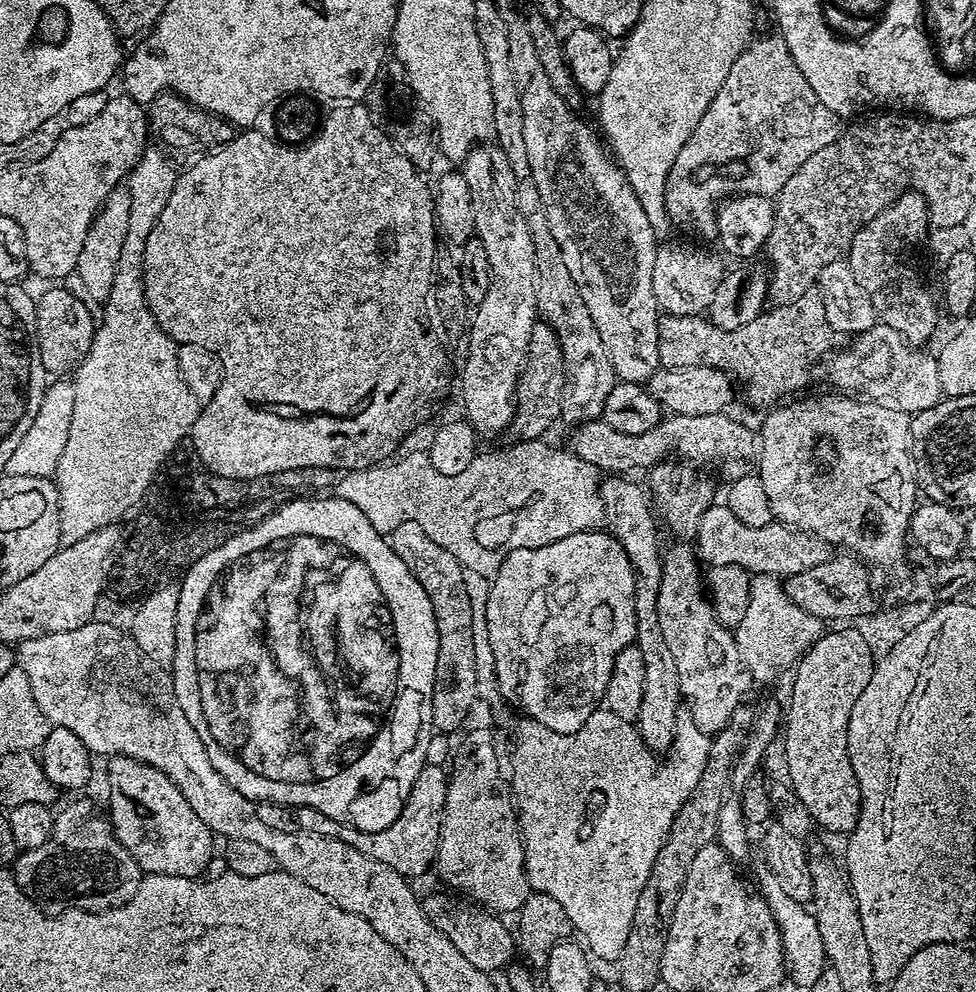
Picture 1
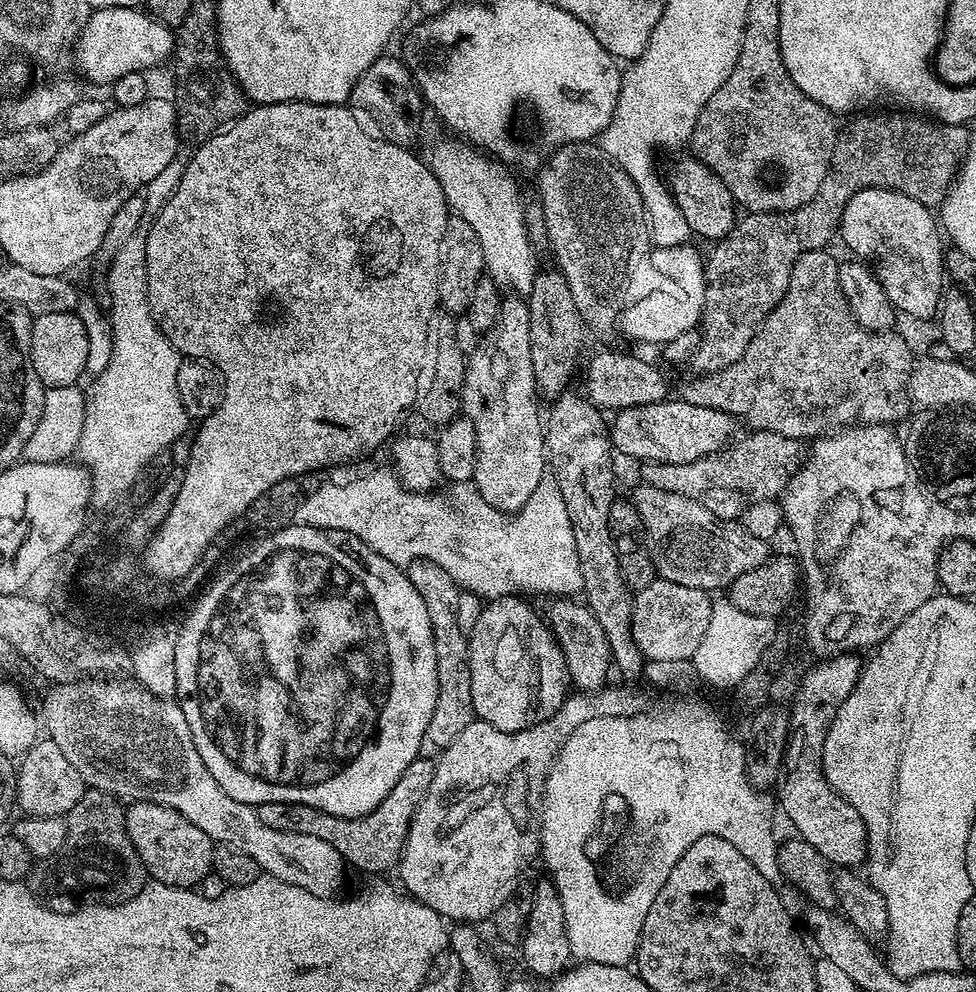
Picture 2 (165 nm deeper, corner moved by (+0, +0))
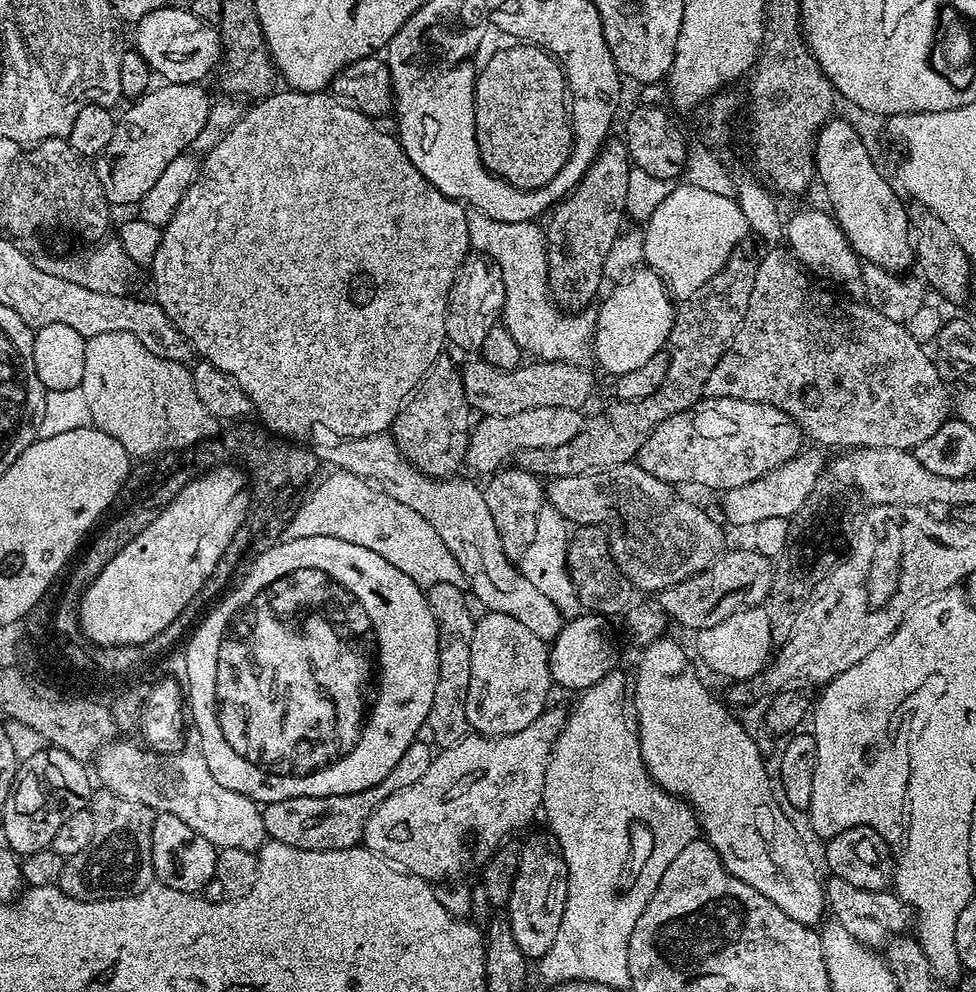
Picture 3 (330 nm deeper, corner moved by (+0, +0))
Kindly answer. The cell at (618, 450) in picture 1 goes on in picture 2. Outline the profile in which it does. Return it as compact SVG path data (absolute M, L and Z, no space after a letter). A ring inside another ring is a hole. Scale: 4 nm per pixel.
M752 430L745 440L737 439L727 448L685 464L645 463L643 483L658 490L682 494L726 520L740 518L751 504L775 501L784 491L788 479L802 463L801 441L791 440L770 430Z

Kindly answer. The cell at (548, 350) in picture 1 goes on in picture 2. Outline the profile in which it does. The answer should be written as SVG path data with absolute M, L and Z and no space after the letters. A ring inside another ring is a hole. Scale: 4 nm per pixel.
M560 270L537 271L532 289L526 293L528 321L530 322L530 362L537 389L551 398L565 391L564 383L576 368L580 356L580 343L584 340L586 325L574 302L568 279Z

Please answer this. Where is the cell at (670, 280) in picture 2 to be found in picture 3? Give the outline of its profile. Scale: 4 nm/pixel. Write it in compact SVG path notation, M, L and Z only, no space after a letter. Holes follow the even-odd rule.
M637 267L617 284L620 285L601 302L600 313L594 316L596 360L612 378L638 370L638 366L650 362L650 358L667 345L674 315L674 300L669 288L652 268Z

